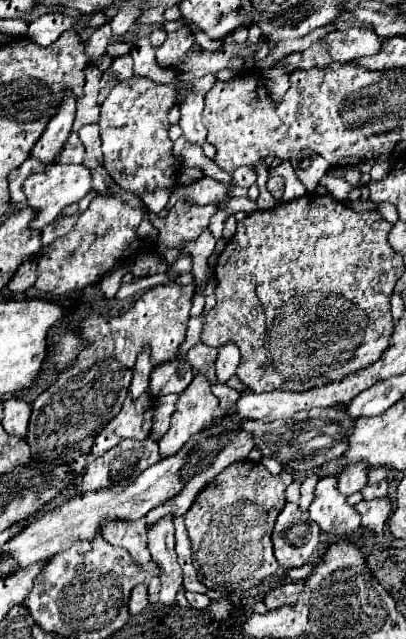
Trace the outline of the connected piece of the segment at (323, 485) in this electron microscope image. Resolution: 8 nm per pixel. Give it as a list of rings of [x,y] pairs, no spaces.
[[[336,478],[320,480],[314,490],[314,502],[310,504],[310,518],[330,538],[346,538],[360,526],[360,514],[346,504],[346,496],[336,490]]]

